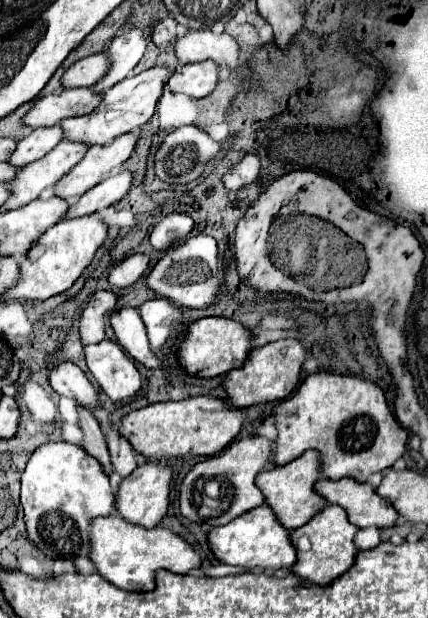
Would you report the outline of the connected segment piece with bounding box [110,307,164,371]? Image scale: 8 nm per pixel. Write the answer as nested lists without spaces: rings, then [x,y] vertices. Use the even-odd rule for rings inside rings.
[[[132,307],[120,309],[120,311],[116,311],[112,315],[110,323],[112,323],[112,329],[114,329],[120,345],[124,345],[124,349],[136,361],[140,361],[148,369],[164,371],[162,361],[150,349],[146,327],[144,327],[144,323],[142,323],[142,319],[138,315],[138,309],[132,309]]]

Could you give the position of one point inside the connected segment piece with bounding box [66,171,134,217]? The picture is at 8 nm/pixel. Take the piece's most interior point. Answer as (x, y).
(116, 187)

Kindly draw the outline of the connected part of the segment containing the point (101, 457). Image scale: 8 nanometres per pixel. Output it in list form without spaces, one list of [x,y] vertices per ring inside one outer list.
[[[80,407],[80,429],[84,433],[84,449],[96,457],[104,471],[110,475],[112,473],[112,465],[110,465],[110,455],[108,455],[108,449],[106,449],[106,441],[104,441],[104,435],[100,431],[100,425],[96,423],[96,419],[92,417],[92,413],[84,407]]]

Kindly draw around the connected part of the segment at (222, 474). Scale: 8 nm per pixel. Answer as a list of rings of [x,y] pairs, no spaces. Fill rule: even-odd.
[[[240,437],[238,441],[230,443],[222,453],[216,453],[216,455],[212,455],[208,459],[196,463],[192,467],[192,471],[184,477],[184,481],[180,485],[180,511],[182,511],[182,515],[188,511],[190,521],[198,521],[198,523],[204,521],[198,515],[198,505],[192,499],[192,493],[194,493],[196,481],[200,481],[200,479],[212,479],[212,477],[216,477],[220,481],[228,481],[228,483],[234,485],[234,501],[232,501],[230,509],[222,517],[212,519],[212,525],[222,525],[222,521],[230,523],[232,519],[236,519],[238,515],[250,511],[252,507],[264,505],[264,493],[258,489],[256,477],[258,477],[258,473],[262,473],[266,469],[272,469],[272,467],[274,467],[274,443],[272,441],[268,441],[264,437]],[[186,501],[190,501],[190,503],[186,505]]]

